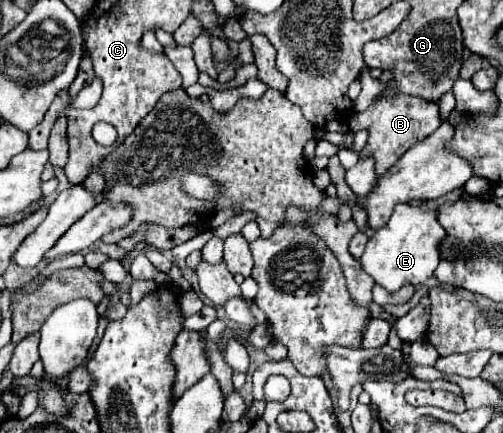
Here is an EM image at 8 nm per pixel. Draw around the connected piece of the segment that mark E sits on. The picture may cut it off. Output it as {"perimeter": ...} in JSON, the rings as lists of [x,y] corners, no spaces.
{"perimeter":[[[399,203],[389,219],[389,223],[373,233],[367,241],[365,251],[359,259],[361,267],[373,281],[387,291],[397,291],[403,285],[419,285],[433,277],[441,255],[439,255],[439,241],[445,239],[445,229],[437,221],[435,211],[423,211],[419,207],[411,207],[407,203]]]}

